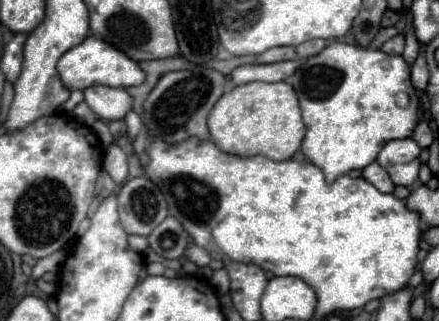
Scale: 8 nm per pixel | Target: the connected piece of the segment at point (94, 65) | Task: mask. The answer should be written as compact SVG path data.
M88 36L82 44L68 50L58 62L58 72L68 90L76 90L76 88L84 90L86 86L94 86L94 84L130 88L130 86L140 86L146 78L146 74L138 66L138 62L134 62L132 58L122 54L122 50L110 46L108 42L104 42L96 36Z

